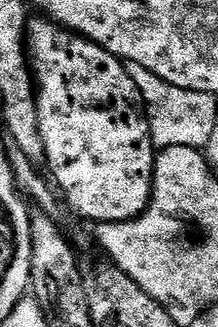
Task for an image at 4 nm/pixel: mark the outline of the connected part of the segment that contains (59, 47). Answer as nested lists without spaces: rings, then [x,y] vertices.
[[[36,18],[30,24],[30,64],[34,69],[34,78],[38,83],[37,108],[40,114],[41,132],[44,138],[44,154],[56,171],[55,183],[60,183],[59,191],[68,195],[68,204],[80,216],[88,220],[96,220],[97,225],[121,224],[127,220],[135,220],[147,211],[152,203],[154,173],[156,171],[156,158],[158,149],[152,143],[152,125],[146,115],[145,105],[142,103],[142,93],[135,75],[131,76],[129,65],[119,60],[114,54],[110,54],[102,46],[95,44],[93,40],[87,40],[79,32],[70,32],[67,28],[47,18]]]

